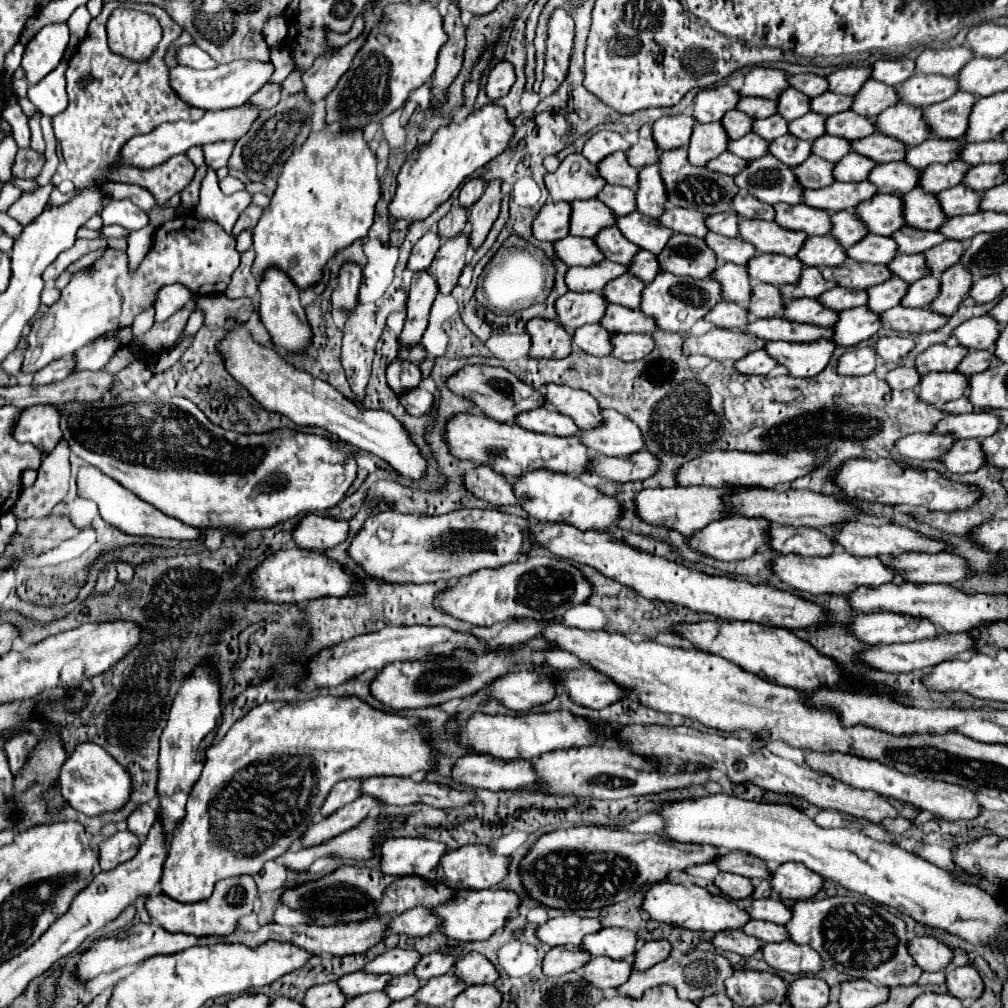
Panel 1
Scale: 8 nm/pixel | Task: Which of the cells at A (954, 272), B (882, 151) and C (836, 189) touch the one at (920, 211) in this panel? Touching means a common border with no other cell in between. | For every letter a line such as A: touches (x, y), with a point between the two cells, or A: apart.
A: apart
B: apart
C: apart

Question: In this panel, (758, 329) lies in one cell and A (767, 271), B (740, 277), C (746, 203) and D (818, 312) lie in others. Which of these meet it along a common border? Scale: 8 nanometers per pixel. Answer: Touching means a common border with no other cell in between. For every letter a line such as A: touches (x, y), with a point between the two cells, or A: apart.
A: apart
B: apart
C: apart
D: touches (804, 323)

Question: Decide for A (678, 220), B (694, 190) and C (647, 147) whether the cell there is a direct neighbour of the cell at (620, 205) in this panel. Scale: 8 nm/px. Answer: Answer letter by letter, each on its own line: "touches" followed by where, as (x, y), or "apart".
A: apart
B: apart
C: apart

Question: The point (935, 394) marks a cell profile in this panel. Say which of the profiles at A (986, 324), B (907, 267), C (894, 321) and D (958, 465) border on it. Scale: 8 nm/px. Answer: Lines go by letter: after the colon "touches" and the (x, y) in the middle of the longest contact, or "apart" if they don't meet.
A: apart
B: apart
C: apart
D: apart

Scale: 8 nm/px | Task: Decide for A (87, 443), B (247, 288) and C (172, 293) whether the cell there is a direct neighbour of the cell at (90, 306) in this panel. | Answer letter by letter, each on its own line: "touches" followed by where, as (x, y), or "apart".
A: apart
B: touches (233, 273)
C: touches (170, 284)

